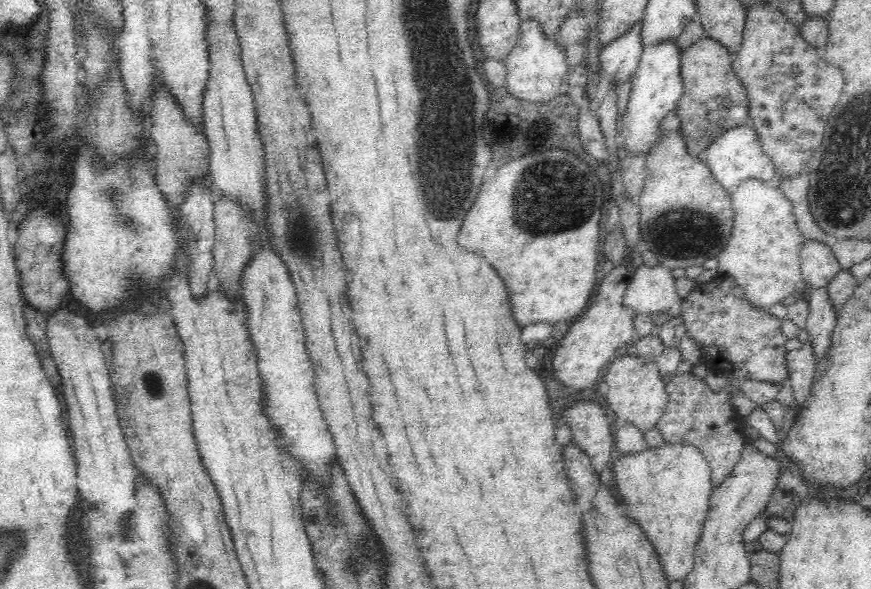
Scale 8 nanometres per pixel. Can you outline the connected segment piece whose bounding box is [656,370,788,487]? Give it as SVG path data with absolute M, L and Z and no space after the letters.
M688 371L684 374L672 374L666 379L666 394L668 404L664 414L659 418L656 426L662 433L663 443L690 443L702 451L704 459L710 465L712 486L729 475L734 465L740 460L741 452L747 437L743 434L742 418L738 416L732 405L732 392L738 391L750 398L756 404L762 404L776 398L776 394L786 382L772 384L771 382L757 381L752 378L733 378L724 388L714 391L708 387L706 381Z

